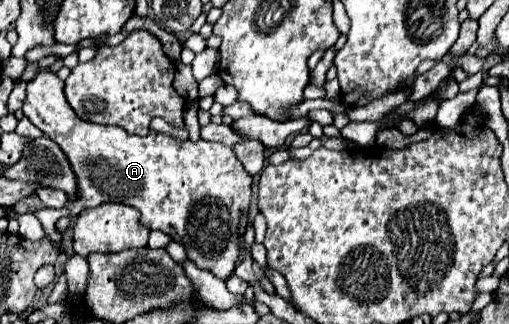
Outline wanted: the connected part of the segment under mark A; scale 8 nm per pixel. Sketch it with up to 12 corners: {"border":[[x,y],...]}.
{"border":[[42,69],[24,115],[108,201],[228,279],[252,177],[212,141],[82,121]]}

